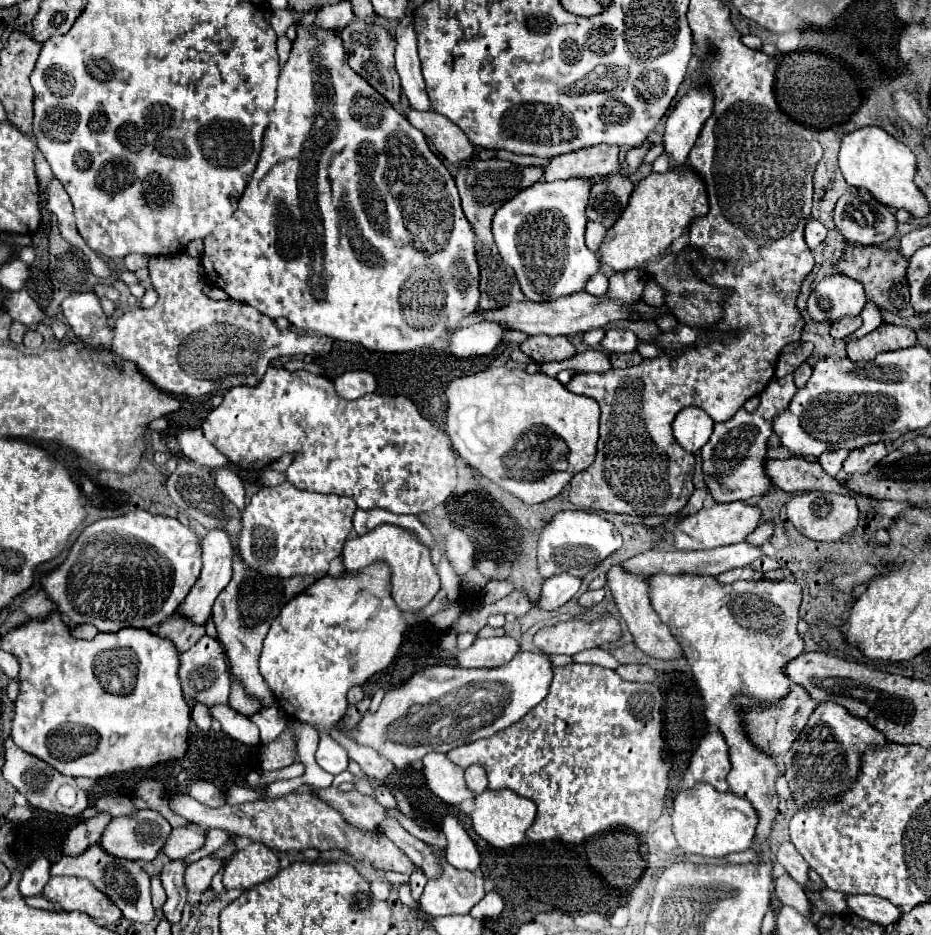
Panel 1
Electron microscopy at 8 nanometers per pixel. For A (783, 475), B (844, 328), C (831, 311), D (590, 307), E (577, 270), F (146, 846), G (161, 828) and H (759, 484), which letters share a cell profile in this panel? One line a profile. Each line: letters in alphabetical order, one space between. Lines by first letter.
A
B
C
D
E
F G
H

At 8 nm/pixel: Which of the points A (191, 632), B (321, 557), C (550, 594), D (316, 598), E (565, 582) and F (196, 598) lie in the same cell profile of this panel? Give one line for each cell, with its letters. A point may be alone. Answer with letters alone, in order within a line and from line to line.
A
B
C E
D
F

